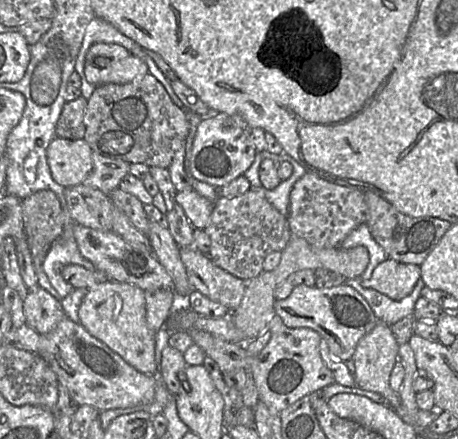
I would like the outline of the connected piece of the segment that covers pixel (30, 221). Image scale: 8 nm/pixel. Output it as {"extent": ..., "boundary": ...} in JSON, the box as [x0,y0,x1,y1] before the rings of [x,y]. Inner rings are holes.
{"extent":[22,190,63,271],"boundary":[[[40,190],[22,200],[22,211],[34,268],[43,271],[52,243],[63,232],[60,201],[53,191]]]}

